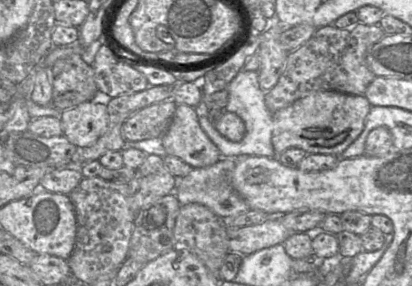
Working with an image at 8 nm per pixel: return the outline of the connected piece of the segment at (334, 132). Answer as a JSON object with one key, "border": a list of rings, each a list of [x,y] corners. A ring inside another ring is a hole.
{"border":[[[335,90],[310,92],[273,113],[272,144],[277,153],[300,148],[308,154],[340,155],[361,134],[371,103],[364,94]]]}

